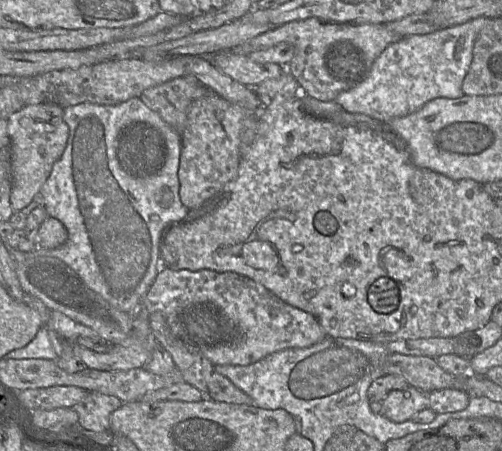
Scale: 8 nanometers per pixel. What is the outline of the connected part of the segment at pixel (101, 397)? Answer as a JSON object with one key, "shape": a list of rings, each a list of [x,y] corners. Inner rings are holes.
{"shape":[[[88,391],[85,398],[77,403],[73,409],[78,414],[80,428],[93,432],[103,432],[110,430],[110,415],[123,404],[115,396]]]}

